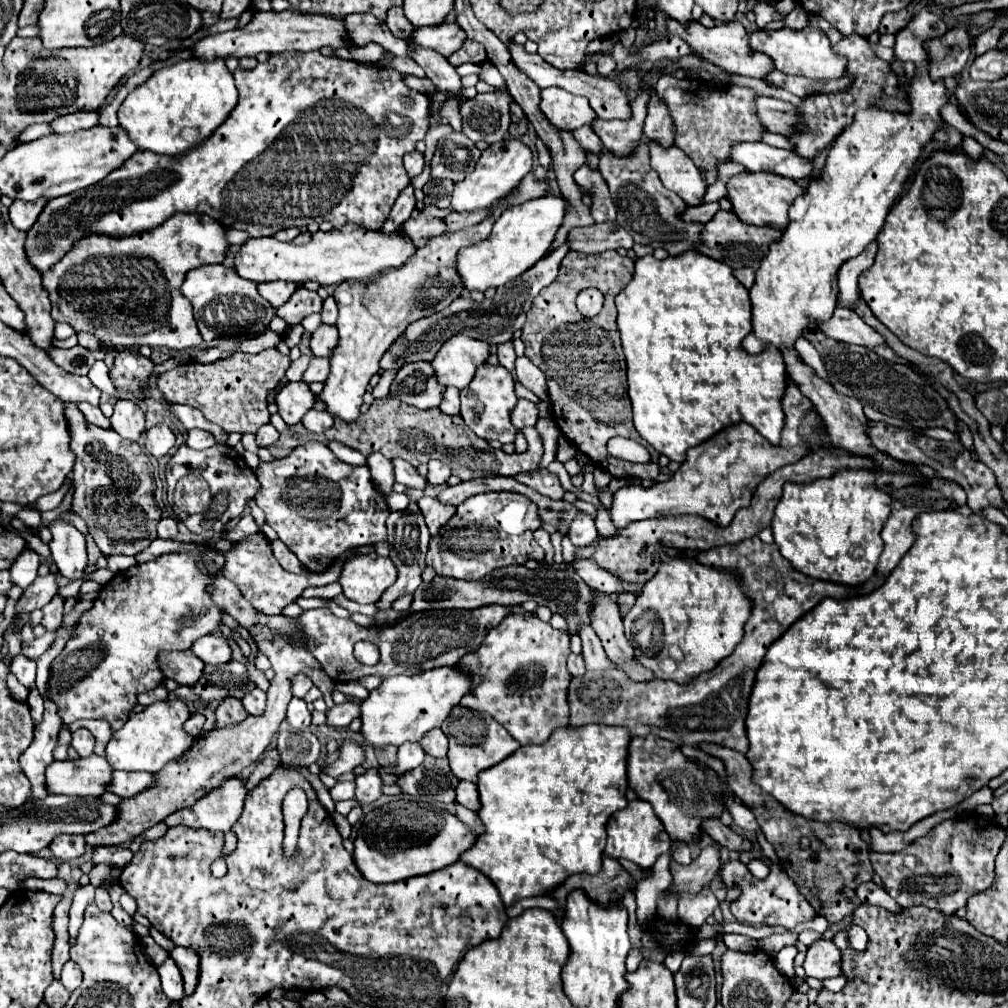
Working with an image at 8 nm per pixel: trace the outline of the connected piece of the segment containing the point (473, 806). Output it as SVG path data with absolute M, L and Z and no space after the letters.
M460 781L458 789L456 789L456 801L470 811L478 811L478 789L476 789L476 785L468 783L468 781Z

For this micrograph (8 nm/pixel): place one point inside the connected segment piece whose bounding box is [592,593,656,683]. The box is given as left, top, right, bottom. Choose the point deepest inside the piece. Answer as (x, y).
(606, 620)

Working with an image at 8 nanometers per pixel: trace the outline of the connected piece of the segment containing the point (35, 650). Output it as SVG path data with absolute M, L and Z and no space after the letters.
M46 633L30 643L22 643L22 655L30 657L30 659L38 659L50 645L52 645L52 639L56 639L56 633Z

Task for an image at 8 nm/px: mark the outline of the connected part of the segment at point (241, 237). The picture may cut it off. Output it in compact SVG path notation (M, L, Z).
M228 229L228 231L226 231L226 237L228 237L228 243L232 245L232 255L234 255L234 249L240 249L240 245L242 245L250 235L246 235L244 231Z

